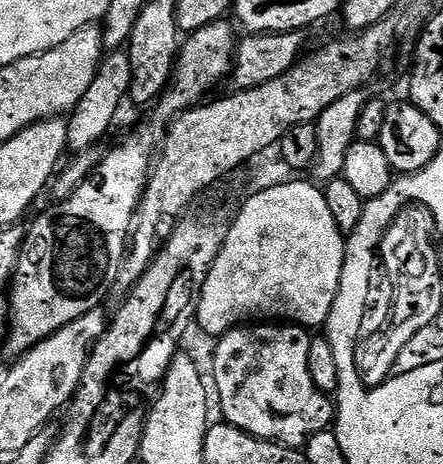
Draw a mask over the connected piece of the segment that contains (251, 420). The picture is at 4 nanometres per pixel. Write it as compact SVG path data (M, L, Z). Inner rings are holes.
M240 325L218 336L215 343L213 372L221 393L226 422L258 439L282 443L284 447L306 448L309 437L332 426L336 404L309 377L309 345L312 336L308 328L294 325Z

